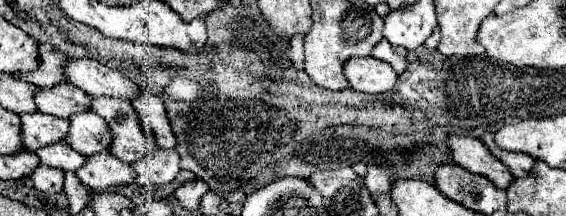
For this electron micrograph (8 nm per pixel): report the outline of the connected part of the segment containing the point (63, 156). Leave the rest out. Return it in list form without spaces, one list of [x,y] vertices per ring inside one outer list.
[[[56,142],[52,146],[42,146],[40,150],[36,150],[36,156],[40,158],[40,164],[60,168],[64,172],[66,170],[78,170],[86,162],[86,156],[72,150],[66,142]]]

